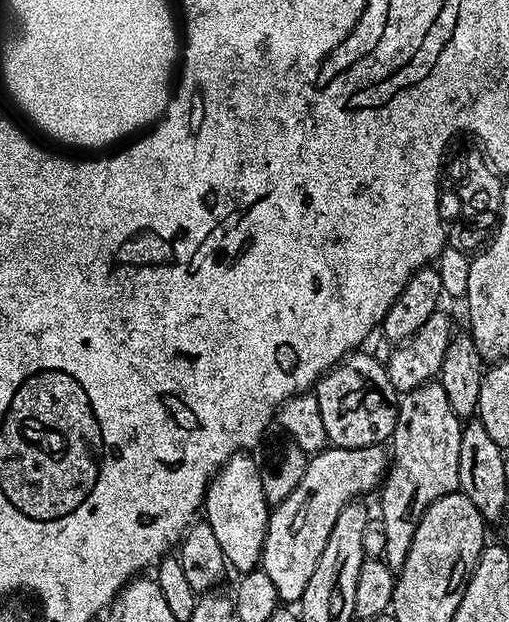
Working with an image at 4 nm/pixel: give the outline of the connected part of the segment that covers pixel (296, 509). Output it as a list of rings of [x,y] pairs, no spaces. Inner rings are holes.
[[[377,444],[364,448],[328,446],[308,460],[311,461],[307,469],[302,469],[297,490],[274,505],[267,517],[261,570],[269,574],[283,602],[302,601],[305,586],[309,586],[309,578],[313,578],[313,570],[317,570],[317,558],[321,558],[321,550],[325,550],[325,542],[329,542],[337,514],[351,501],[366,497],[366,492],[374,493],[382,485],[389,467],[389,452]]]

